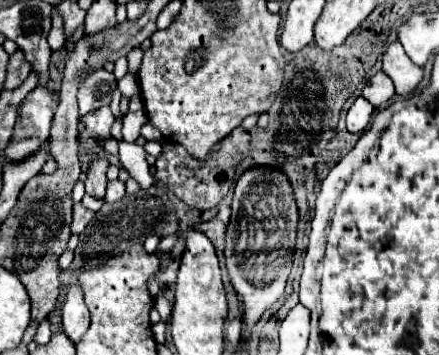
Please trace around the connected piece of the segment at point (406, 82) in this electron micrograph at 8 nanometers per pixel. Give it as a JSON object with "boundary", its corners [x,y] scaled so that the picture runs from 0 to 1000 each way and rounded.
{"boundary":[[[909,115],[882,132],[872,155],[872,200],[900,234],[904,268],[932,268],[964,223],[964,194],[936,177],[936,166],[927,166],[927,149],[918,144],[918,127]]]}

